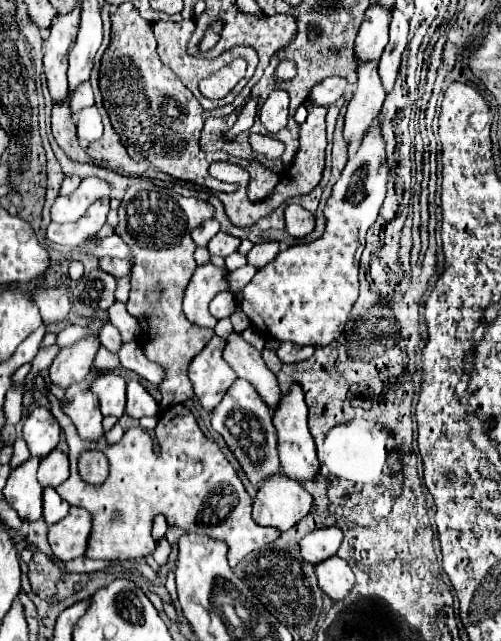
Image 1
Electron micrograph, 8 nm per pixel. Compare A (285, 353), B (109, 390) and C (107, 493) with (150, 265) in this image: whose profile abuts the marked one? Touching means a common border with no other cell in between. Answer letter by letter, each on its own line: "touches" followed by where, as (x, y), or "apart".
A: apart
B: apart
C: touches (172, 406)

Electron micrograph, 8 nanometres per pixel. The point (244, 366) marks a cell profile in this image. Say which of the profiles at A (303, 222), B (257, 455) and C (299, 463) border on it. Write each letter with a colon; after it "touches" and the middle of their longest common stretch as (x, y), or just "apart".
A: apart
B: touches (257, 393)
C: touches (279, 403)

